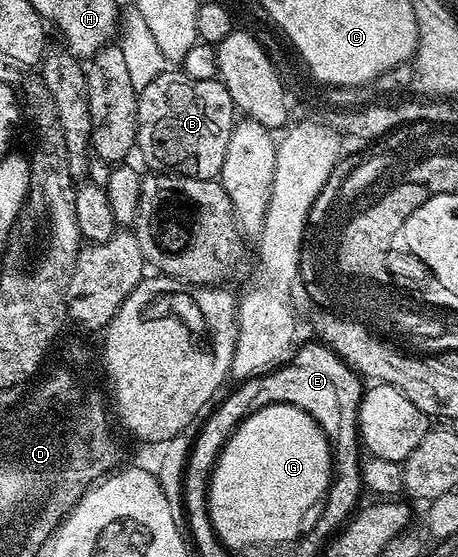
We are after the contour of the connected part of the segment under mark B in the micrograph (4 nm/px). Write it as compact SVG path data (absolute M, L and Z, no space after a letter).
M165 69L158 77L154 77L154 81L150 81L150 85L146 85L146 89L142 89L136 96L138 101L138 133L136 134L136 147L138 151L144 154L144 159L148 163L161 163L164 169L179 169L186 176L196 176L200 179L215 180L222 169L222 161L226 161L226 149L230 145L230 137L234 126L234 108L232 98L226 89L226 85L220 82L219 78L210 81L194 81L194 77L185 75L180 69Z

